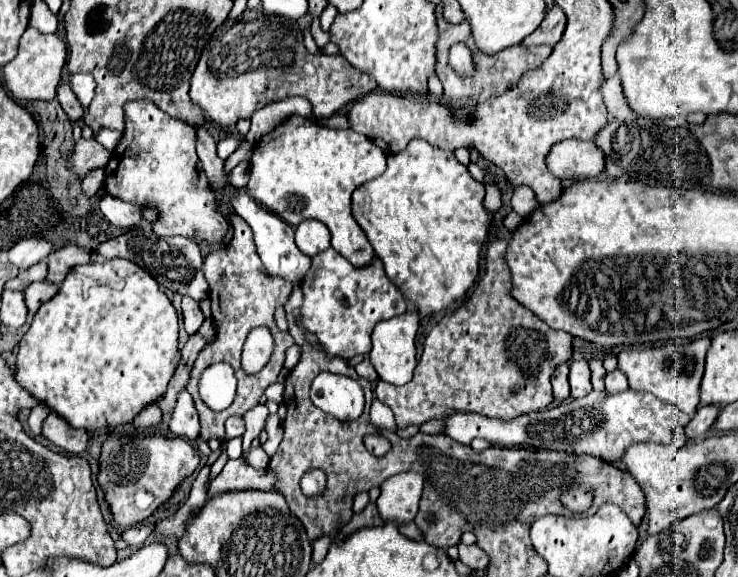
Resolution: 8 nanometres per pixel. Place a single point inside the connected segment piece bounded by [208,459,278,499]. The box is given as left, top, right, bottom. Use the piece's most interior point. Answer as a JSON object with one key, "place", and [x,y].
{"place":[237,475]}

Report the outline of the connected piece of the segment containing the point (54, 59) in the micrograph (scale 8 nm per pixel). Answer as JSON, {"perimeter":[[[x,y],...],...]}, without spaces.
{"perimeter":[[[28,27],[20,39],[18,55],[4,65],[6,87],[10,89],[16,101],[34,101],[34,99],[52,101],[56,97],[56,87],[64,63],[66,63],[66,41],[56,33],[44,35],[40,31],[34,31],[34,27]]]}

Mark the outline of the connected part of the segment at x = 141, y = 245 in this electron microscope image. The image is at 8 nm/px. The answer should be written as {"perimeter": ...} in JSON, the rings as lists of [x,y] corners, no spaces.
{"perimeter":[[[150,225],[140,229],[130,229],[128,233],[114,237],[100,245],[98,255],[104,259],[128,259],[146,269],[162,287],[188,295],[196,301],[202,301],[208,297],[208,283],[202,273],[202,255],[198,245],[190,237],[156,237]]]}

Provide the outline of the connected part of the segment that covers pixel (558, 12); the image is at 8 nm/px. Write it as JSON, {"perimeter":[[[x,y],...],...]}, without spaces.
{"perimeter":[[[554,5],[546,13],[540,27],[532,31],[522,43],[524,45],[556,45],[562,39],[564,29],[566,29],[566,15],[558,5]]]}

